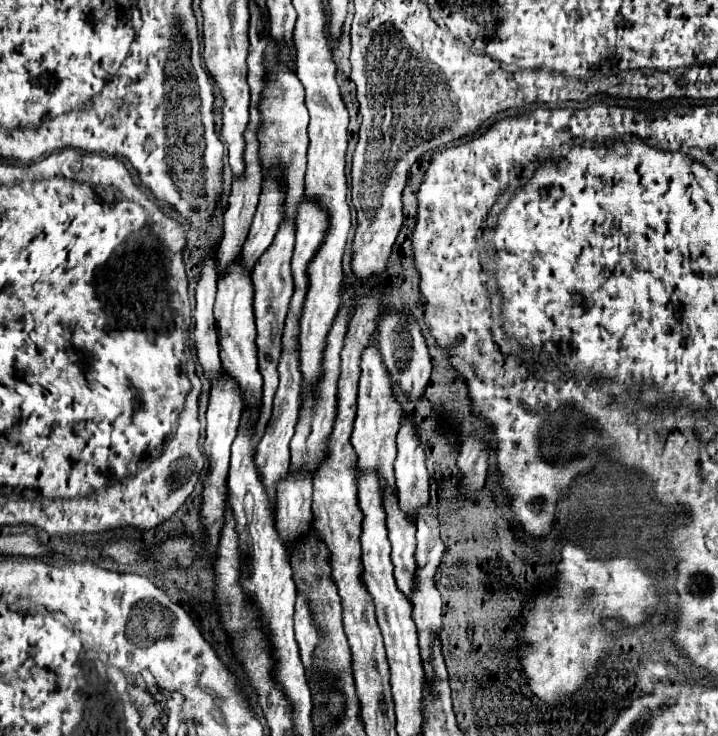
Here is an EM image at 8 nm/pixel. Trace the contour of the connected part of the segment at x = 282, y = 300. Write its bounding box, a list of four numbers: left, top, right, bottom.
[252,223,294,447]

